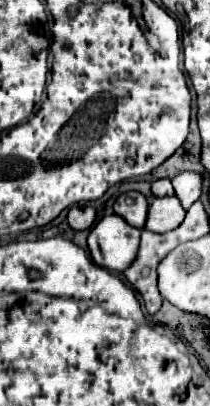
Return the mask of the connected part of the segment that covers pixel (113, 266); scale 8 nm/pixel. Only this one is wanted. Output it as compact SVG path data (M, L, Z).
M103 216L87 238L93 262L109 272L125 272L137 256L139 234L141 230L127 224L121 216Z

